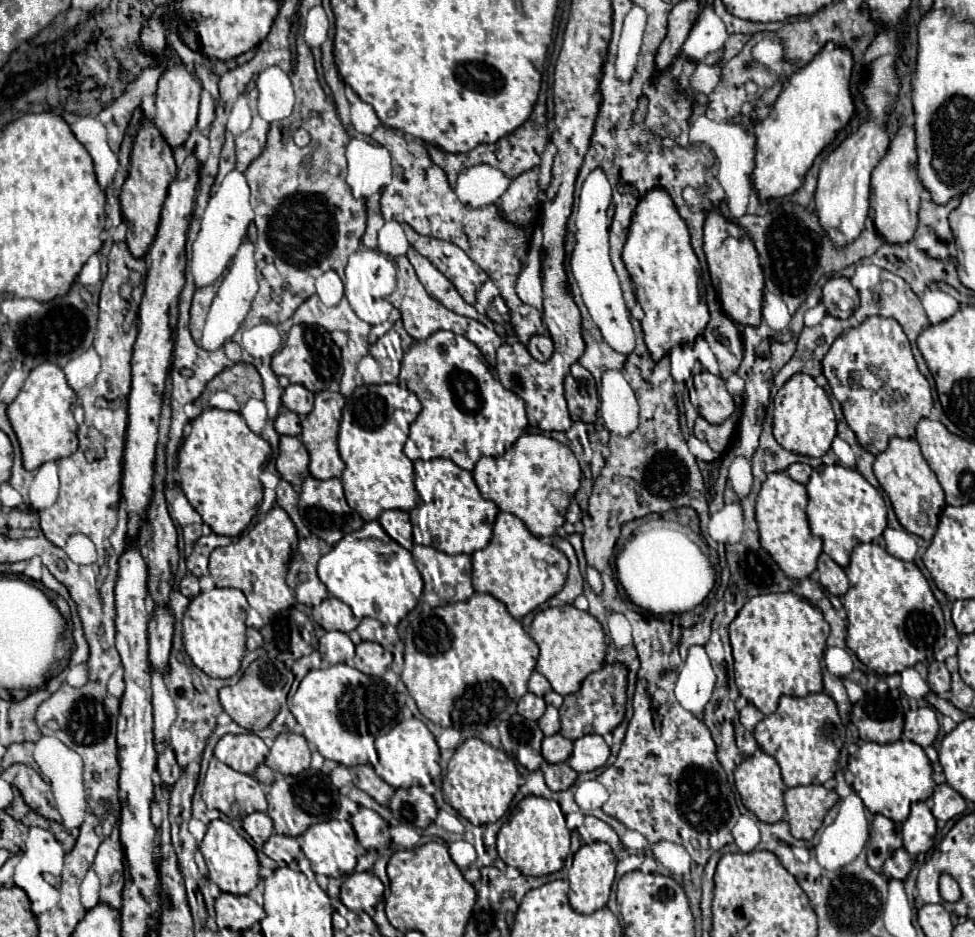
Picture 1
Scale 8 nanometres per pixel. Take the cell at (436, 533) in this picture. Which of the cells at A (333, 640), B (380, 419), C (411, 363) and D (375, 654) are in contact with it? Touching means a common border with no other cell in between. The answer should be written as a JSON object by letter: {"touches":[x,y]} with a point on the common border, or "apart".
{"A":"apart","B":{"touches":[415,488]},"C":{"touches":[446,459]},"D":"apart"}

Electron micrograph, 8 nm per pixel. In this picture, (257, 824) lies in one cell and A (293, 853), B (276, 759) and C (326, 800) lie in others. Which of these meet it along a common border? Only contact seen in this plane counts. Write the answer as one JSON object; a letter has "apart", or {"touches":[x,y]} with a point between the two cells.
{"A":{"touches":[266,841]},"B":"apart","C":{"touches":[271,820]}}

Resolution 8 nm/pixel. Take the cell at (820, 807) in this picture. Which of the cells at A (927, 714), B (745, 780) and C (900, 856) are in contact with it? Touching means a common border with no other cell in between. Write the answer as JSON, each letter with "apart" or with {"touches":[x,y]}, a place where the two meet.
{"A":"apart","B":{"touches":[784,803]},"C":"apart"}

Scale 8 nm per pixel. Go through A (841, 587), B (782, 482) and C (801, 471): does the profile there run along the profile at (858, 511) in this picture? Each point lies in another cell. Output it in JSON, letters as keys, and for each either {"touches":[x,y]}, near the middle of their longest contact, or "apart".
{"A":{"touches":[833,560]},"B":{"touches":[808,520]},"C":{"touches":[809,476]}}

